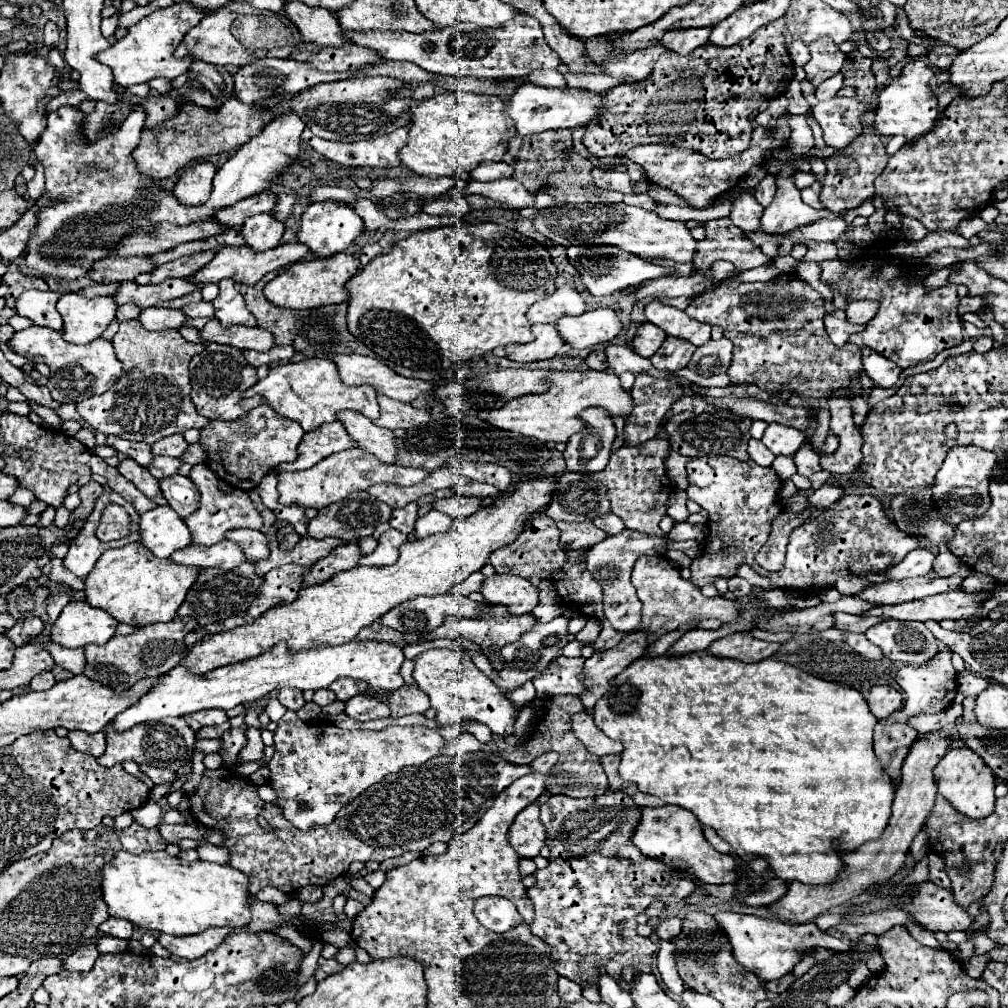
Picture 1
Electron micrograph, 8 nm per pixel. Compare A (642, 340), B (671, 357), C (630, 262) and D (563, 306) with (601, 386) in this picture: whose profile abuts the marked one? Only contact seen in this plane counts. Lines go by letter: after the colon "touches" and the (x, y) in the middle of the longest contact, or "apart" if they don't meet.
A: apart
B: apart
C: apart
D: apart

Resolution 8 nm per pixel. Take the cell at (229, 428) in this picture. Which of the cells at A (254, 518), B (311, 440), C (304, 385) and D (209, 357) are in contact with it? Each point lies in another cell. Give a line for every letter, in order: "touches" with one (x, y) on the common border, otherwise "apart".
A: touches (212, 470)
B: touches (297, 454)
C: touches (283, 416)
D: touches (238, 417)

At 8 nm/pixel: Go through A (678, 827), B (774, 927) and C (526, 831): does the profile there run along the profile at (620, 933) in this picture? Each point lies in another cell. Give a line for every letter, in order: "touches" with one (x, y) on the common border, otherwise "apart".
A: touches (654, 857)
B: apart
C: touches (543, 825)

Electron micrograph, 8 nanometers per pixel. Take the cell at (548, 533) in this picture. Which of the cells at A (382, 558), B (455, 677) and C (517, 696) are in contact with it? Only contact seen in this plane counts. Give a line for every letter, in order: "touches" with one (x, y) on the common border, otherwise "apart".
A: apart
B: apart
C: apart

